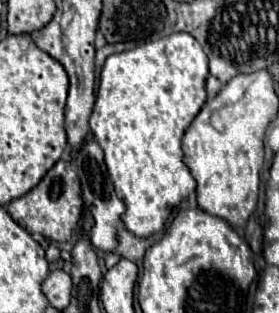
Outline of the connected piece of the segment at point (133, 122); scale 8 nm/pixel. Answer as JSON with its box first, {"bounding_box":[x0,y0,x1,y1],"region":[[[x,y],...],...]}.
{"bounding_box":[91,32,209,238],"region":[[[175,32],[161,40],[113,54],[107,58],[101,82],[97,90],[97,100],[91,114],[91,132],[105,152],[105,164],[109,178],[115,186],[115,194],[125,202],[127,212],[121,216],[125,228],[139,236],[149,238],[165,228],[171,212],[195,192],[195,180],[189,168],[183,164],[181,138],[189,128],[191,120],[201,112],[207,102],[205,80],[209,76],[209,62],[201,44],[189,32]]]}

